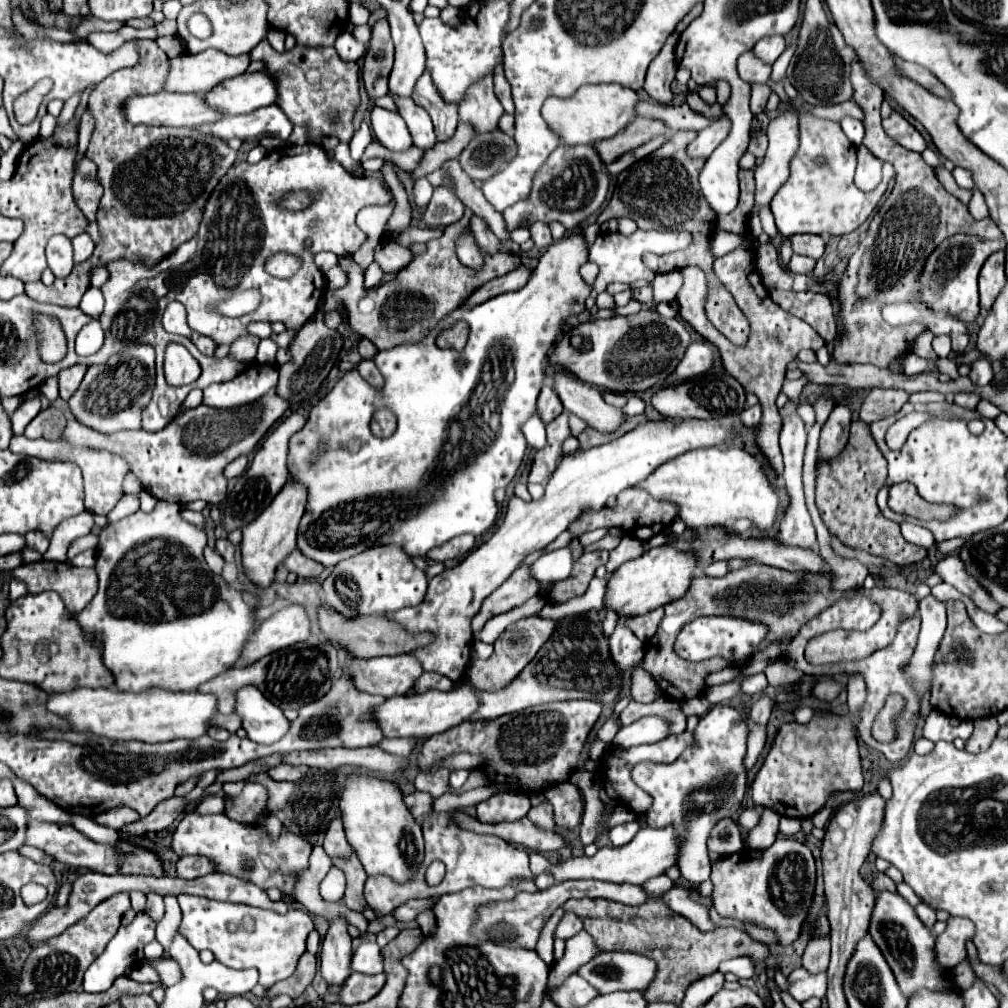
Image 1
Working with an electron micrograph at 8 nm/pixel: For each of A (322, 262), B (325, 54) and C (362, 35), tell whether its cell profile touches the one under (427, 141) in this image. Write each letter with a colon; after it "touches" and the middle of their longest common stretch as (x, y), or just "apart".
A: apart
B: apart
C: apart

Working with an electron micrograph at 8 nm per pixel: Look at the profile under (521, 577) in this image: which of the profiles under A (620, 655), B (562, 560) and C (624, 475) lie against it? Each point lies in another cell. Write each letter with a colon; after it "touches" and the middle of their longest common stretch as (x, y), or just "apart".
A: apart
B: touches (532, 576)
C: touches (484, 600)

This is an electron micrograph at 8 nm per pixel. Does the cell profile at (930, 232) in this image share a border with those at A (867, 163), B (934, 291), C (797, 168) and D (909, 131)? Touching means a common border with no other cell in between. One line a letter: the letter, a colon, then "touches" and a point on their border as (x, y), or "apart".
A: touches (872, 152)
B: touches (939, 245)
C: touches (892, 166)
D: touches (896, 141)

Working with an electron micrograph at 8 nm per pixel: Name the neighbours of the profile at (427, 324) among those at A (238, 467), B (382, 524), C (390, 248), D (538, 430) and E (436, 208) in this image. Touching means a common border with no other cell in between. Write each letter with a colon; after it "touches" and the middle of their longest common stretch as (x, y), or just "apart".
A: apart
B: touches (425, 336)
C: touches (402, 268)
D: apart
E: touches (457, 220)

